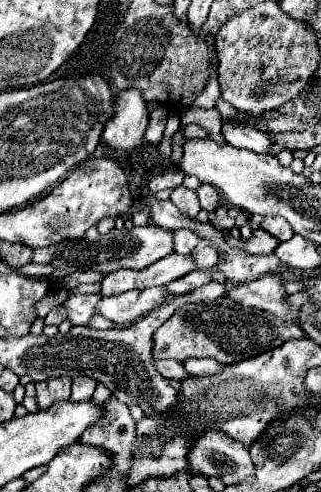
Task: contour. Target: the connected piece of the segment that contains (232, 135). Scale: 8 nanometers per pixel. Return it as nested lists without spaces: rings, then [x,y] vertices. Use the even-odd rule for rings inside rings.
[[[241,125],[239,127],[223,127],[223,135],[227,143],[233,147],[245,147],[255,153],[271,153],[271,139],[267,139],[267,133],[255,131],[251,125]]]

